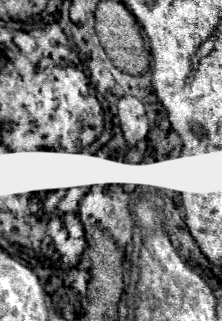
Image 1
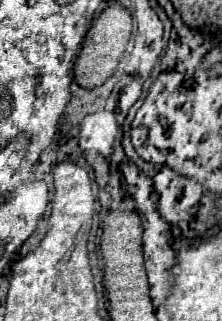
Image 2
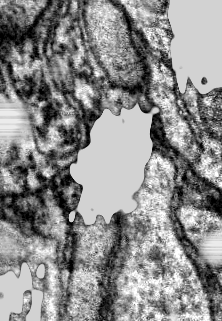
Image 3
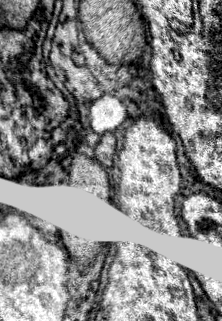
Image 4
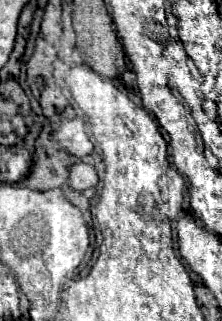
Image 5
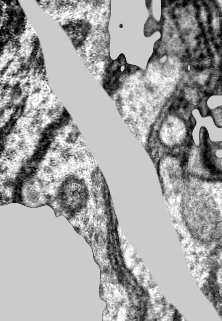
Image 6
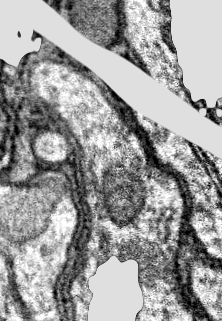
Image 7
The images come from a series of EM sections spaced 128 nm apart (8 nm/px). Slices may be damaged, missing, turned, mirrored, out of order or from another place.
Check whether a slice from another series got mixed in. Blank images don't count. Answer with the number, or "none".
none

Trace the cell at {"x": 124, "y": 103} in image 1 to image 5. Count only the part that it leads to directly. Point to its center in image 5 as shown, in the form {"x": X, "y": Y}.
{"x": 72, "y": 136}

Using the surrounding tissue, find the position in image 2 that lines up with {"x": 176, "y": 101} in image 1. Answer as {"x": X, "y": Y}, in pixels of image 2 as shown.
{"x": 44, "y": 115}

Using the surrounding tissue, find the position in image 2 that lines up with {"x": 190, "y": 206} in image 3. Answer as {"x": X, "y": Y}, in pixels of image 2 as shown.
{"x": 31, "y": 206}

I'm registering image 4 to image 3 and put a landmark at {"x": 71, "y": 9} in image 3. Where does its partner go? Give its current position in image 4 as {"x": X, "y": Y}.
{"x": 72, "y": 6}

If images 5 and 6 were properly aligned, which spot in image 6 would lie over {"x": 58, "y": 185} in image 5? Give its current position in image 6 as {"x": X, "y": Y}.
{"x": 179, "y": 178}

